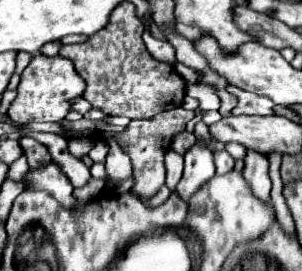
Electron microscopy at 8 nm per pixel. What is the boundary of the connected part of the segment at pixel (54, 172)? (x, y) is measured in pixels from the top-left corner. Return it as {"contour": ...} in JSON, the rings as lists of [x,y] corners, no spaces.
{"contour":[[[50,163],[44,165],[42,169],[32,169],[24,175],[26,189],[44,189],[48,193],[52,193],[66,209],[74,207],[74,197],[72,197],[72,183],[66,177],[66,173],[60,169],[58,163]]]}

